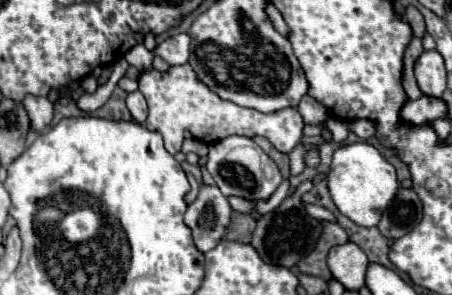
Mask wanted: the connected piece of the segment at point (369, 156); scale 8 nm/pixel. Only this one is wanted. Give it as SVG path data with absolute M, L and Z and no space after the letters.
M357 142L339 146L333 154L333 164L327 176L327 188L337 210L359 226L371 228L379 224L383 210L391 204L391 198L399 192L399 180L395 168L379 154L371 144Z

